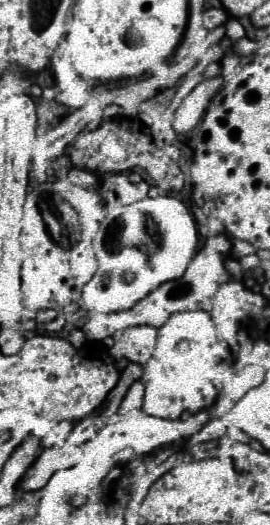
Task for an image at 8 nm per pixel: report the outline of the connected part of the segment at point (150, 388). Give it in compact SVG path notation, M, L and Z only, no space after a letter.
M185 310L169 316L169 320L157 330L157 346L151 360L143 366L145 402L141 412L177 420L181 412L201 412L201 408L215 404L221 392L221 376L217 374L219 368L215 368L219 364L215 348L225 346L219 342L209 312Z

